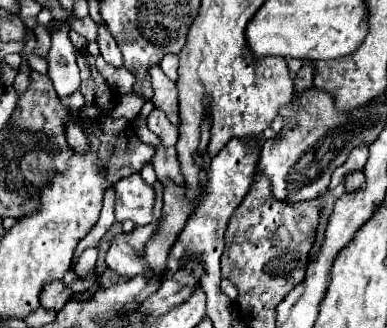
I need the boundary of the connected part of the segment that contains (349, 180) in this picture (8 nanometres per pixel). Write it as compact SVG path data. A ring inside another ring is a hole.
M352 171L344 177L344 187L346 187L348 193L352 193L354 189L358 189L362 185L362 181L364 181L364 173L362 171Z

